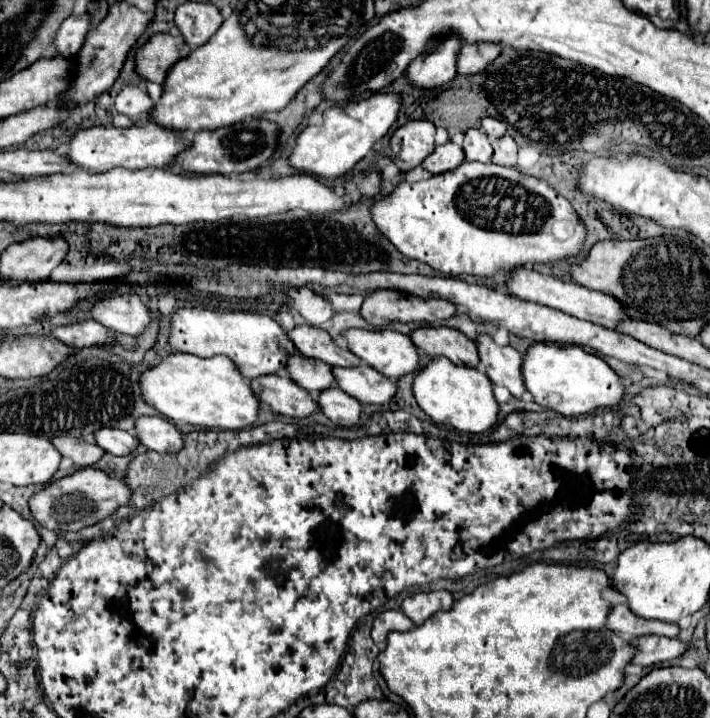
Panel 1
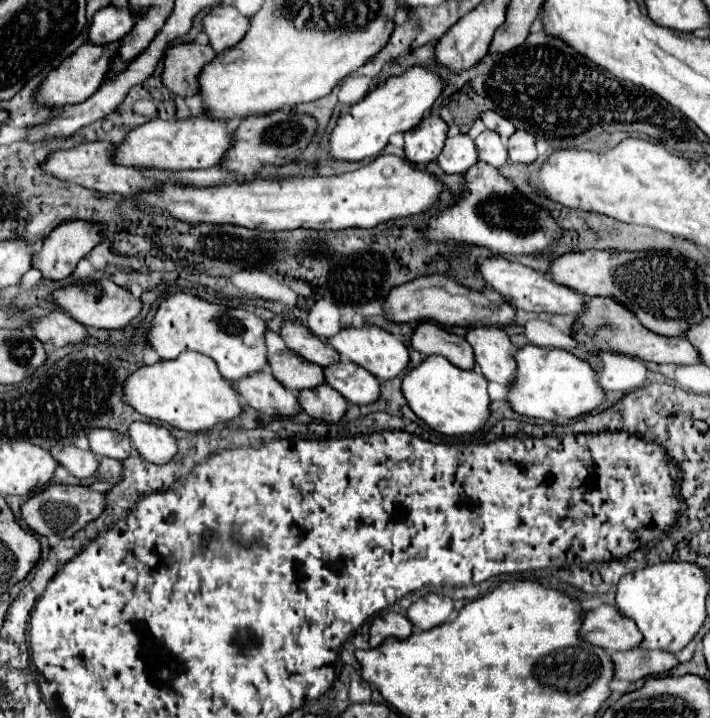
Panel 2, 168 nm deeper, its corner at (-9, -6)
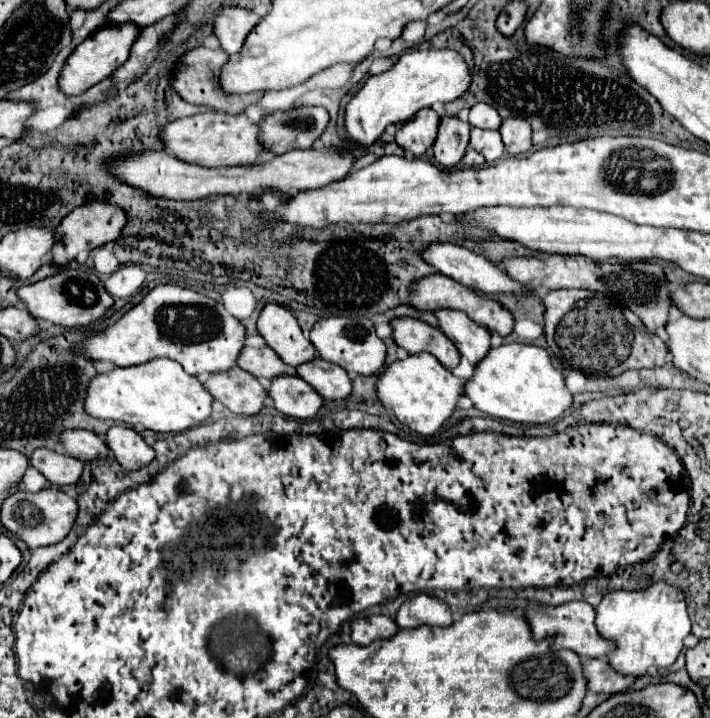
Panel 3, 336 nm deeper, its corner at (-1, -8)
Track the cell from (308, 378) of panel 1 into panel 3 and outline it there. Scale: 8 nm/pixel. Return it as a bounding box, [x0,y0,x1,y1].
[236,346,296,380]

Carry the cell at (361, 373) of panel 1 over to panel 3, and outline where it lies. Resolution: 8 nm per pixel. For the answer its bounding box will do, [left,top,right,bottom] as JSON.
[296,358,352,400]

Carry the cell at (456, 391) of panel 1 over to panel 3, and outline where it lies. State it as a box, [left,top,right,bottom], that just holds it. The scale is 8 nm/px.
[376,352,464,436]

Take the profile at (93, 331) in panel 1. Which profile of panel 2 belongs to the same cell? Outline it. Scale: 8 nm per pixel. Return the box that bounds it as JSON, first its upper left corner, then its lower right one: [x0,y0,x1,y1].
[32,310,90,348]

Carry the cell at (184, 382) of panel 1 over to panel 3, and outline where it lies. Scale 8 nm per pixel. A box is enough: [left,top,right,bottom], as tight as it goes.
[84,358,214,432]

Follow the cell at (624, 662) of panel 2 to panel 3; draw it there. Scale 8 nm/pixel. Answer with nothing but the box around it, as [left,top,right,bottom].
[582,660,634,694]

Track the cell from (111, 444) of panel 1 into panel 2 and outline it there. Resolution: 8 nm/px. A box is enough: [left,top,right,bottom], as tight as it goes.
[90,430,132,460]

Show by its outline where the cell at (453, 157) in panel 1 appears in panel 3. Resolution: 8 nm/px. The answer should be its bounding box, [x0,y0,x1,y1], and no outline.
[434,116,470,168]

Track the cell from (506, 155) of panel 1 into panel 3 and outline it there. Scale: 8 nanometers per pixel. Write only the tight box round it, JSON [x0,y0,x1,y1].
[500,120,532,156]

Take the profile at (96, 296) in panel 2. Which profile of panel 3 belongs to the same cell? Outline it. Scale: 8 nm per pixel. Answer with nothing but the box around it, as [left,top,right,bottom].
[16,268,112,326]

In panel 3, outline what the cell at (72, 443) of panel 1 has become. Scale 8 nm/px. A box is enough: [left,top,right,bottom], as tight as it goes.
[30,450,84,486]

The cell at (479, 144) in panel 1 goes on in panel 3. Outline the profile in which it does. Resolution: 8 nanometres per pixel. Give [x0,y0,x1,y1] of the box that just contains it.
[470,128,504,164]

